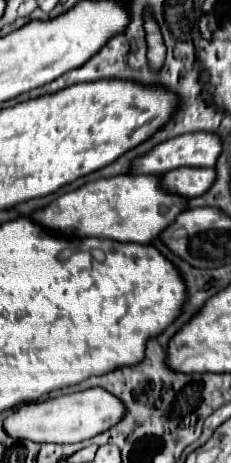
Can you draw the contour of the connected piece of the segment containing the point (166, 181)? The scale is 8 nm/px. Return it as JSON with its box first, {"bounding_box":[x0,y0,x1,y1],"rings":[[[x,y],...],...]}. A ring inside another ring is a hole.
{"bounding_box":[159,167,215,197],"rings":[[[181,167],[161,175],[159,185],[165,193],[181,195],[181,197],[197,197],[203,195],[215,181],[213,169],[199,169],[199,167]]]}

